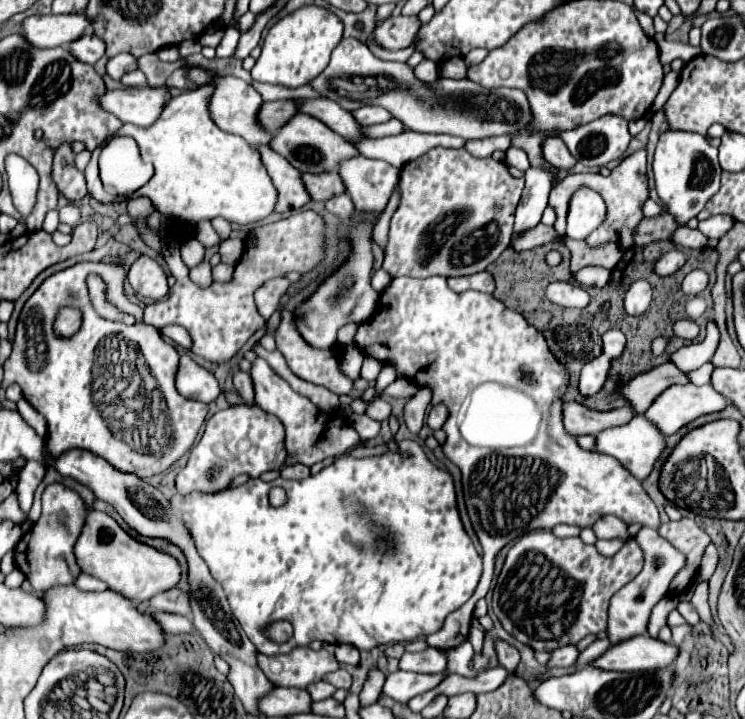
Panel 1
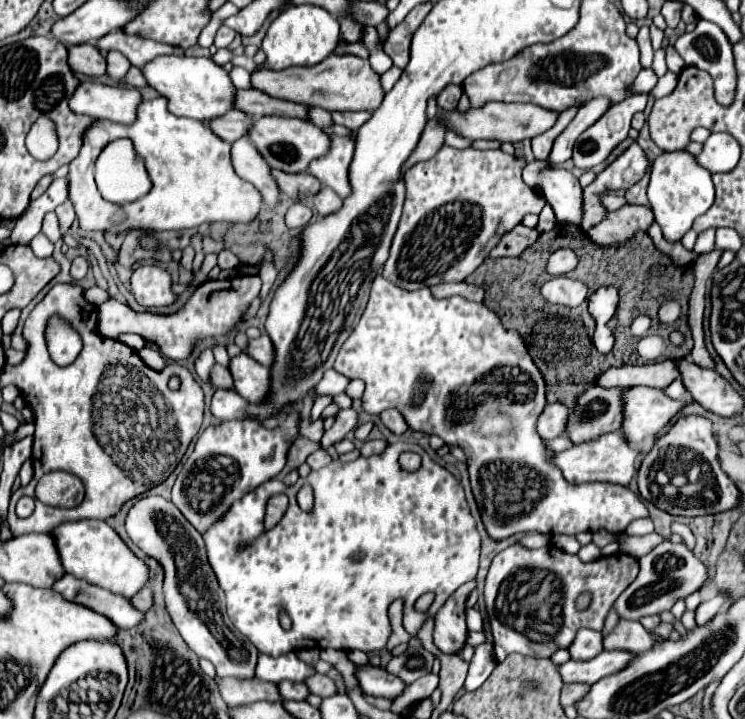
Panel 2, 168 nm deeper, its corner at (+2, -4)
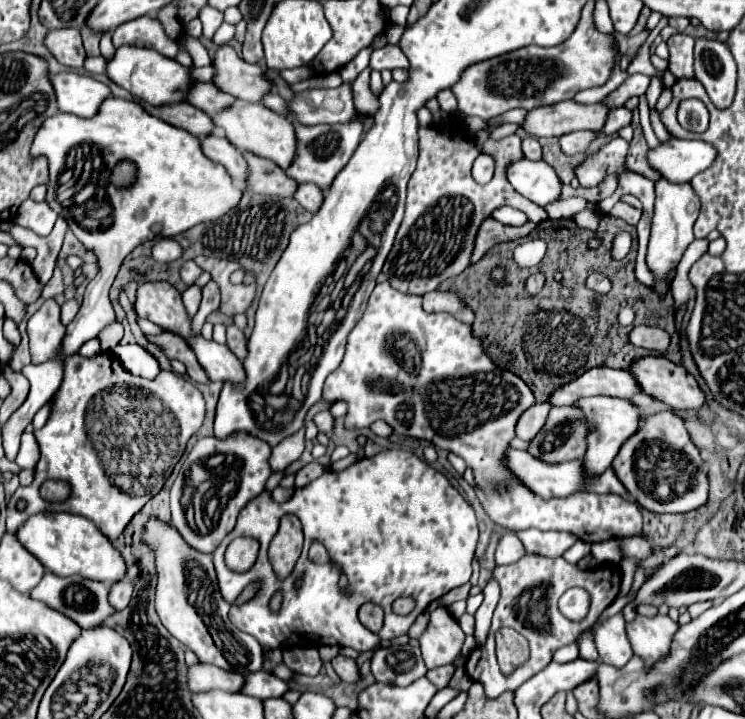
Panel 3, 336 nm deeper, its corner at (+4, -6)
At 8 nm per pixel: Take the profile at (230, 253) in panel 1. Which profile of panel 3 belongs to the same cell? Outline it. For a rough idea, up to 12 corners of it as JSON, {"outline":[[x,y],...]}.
{"outline":[[194,261],[184,263],[180,277],[186,285],[194,285],[200,269]]}

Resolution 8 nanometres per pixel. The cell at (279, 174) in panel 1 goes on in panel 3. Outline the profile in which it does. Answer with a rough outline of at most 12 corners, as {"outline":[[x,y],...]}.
{"outline":[[220,135],[202,141],[204,153],[236,183],[248,179],[244,155]]}

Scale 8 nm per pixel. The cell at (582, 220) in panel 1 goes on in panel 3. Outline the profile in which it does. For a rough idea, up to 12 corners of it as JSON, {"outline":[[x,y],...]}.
{"outline":[[518,161],[508,181],[542,207],[558,201],[562,181],[546,161]]}

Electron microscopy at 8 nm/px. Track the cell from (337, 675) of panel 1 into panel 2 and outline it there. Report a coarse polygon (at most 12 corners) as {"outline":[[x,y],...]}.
{"outline":[[326,675],[308,677],[310,693],[328,697],[336,693],[334,681]]}

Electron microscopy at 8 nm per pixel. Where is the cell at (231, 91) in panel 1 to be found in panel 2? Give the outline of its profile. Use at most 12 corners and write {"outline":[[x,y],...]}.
{"outline":[[164,55],[142,67],[178,117],[232,109],[228,71],[212,59]]}

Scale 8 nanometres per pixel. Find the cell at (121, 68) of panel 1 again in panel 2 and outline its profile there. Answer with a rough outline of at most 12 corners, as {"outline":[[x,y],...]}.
{"outline":[[90,43],[68,47],[68,65],[76,73],[100,77],[106,61]]}

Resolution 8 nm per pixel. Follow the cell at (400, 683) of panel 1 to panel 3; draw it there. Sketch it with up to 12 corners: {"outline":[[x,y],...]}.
{"outline":[[338,655],[332,667],[346,683],[362,679],[354,659]]}

